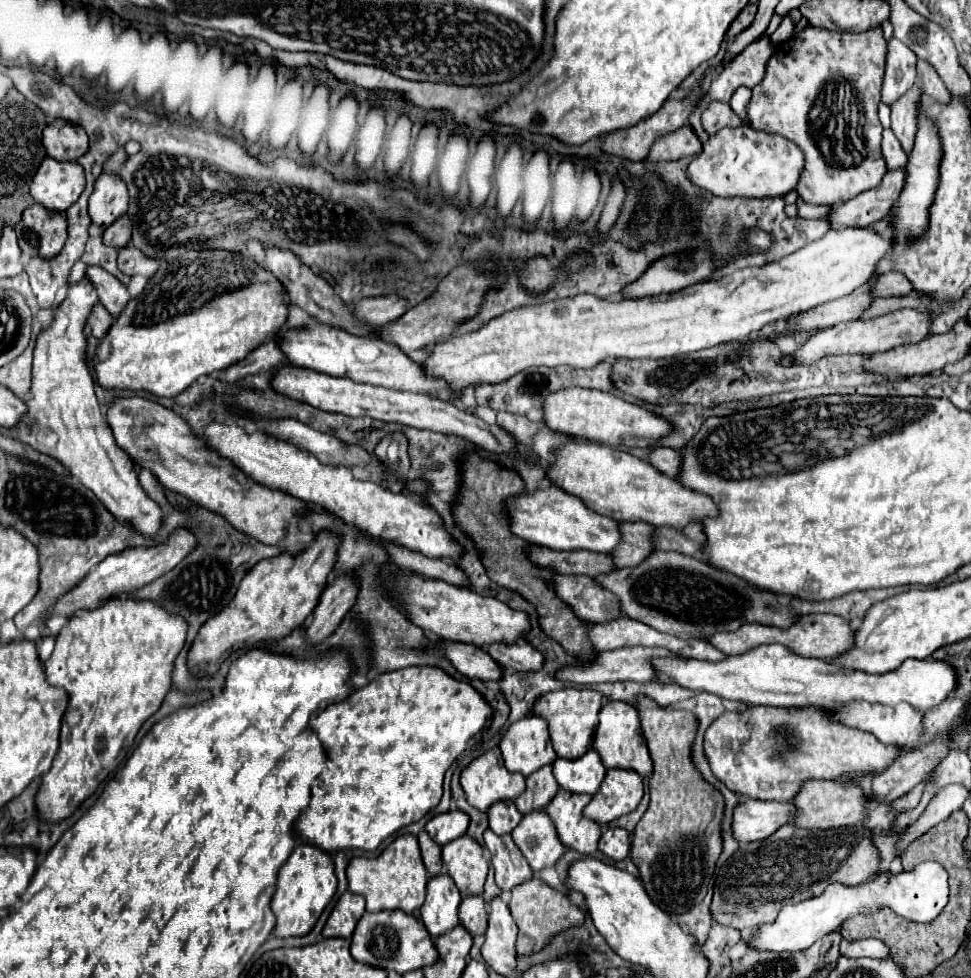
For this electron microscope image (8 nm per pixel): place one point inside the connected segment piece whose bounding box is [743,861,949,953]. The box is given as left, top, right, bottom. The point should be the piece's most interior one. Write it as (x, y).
(919, 895)

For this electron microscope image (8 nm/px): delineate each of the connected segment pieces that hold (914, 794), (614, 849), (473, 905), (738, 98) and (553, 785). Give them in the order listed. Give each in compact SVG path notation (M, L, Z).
M926 780L921 781L909 793L895 800L893 802L893 808L897 809L897 811L915 808L921 800L925 785Z
M619 827L607 829L599 839L599 851L613 861L623 861L629 855L629 845L631 845L629 833Z
M467 897L459 905L459 923L471 935L483 935L485 933L487 915L489 915L489 905L483 901L483 897Z
M737 87L735 93L733 93L733 97L729 99L731 109L733 109L739 117L745 117L745 105L747 105L749 97L751 97L751 89L747 89L747 87Z
M547 765L545 769L539 769L537 773L533 773L533 777L527 779L527 789L525 793L521 793L521 797L517 797L515 805L521 815L543 811L557 795L557 791L559 785L551 773L551 765Z

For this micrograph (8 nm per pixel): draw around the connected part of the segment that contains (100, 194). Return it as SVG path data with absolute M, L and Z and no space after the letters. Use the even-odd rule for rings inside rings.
M101 173L95 191L89 197L89 217L101 229L109 227L121 213L127 211L129 191L121 175Z

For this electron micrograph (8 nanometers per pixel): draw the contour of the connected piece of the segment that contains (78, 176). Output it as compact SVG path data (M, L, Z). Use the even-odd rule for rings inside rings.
M45 157L37 173L29 181L31 197L47 209L63 213L85 189L85 175L77 161L57 161Z

